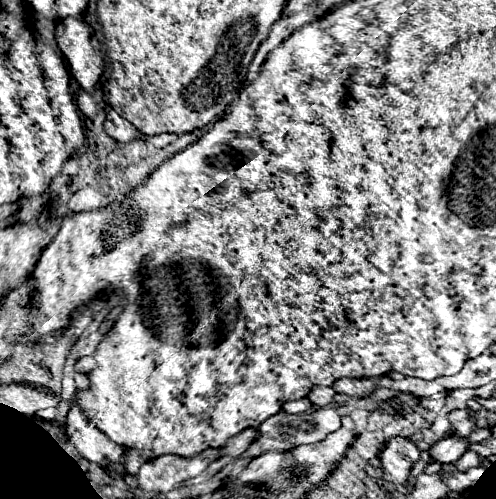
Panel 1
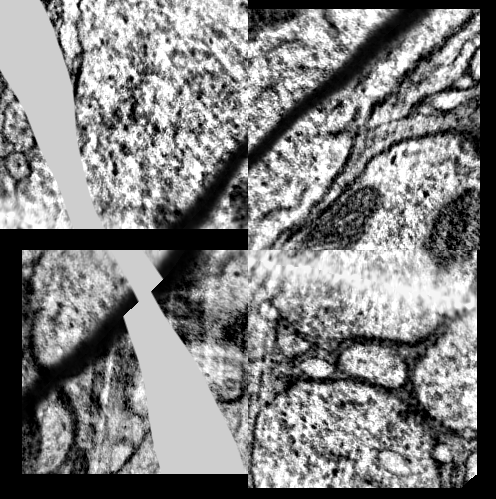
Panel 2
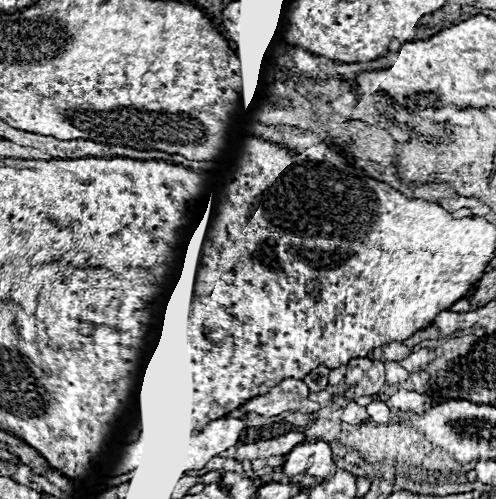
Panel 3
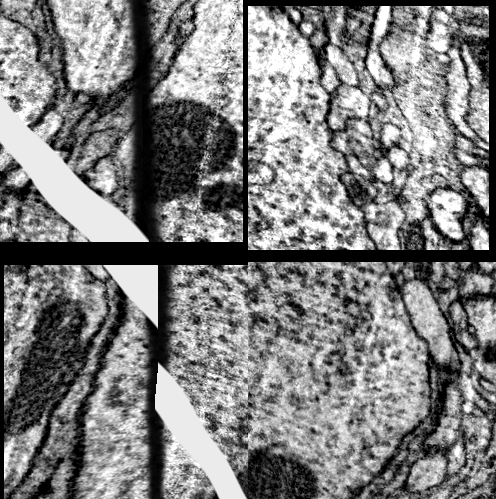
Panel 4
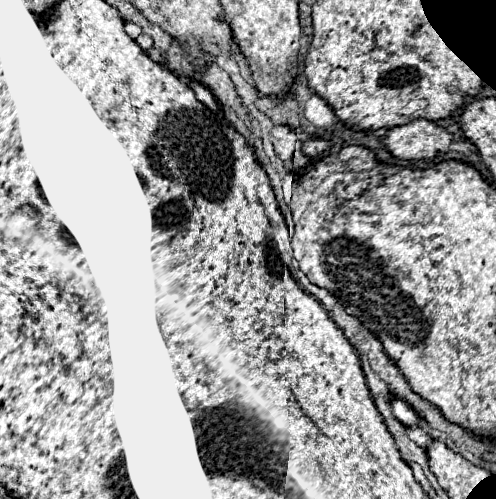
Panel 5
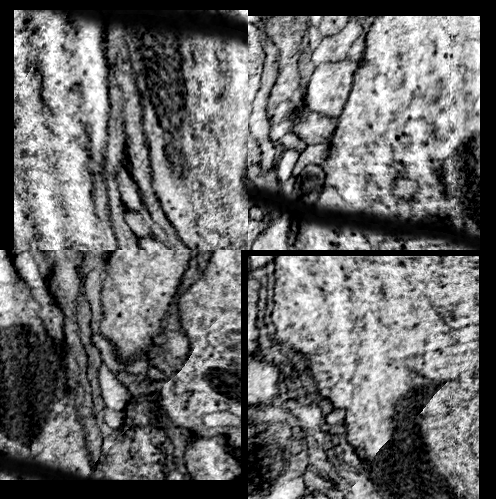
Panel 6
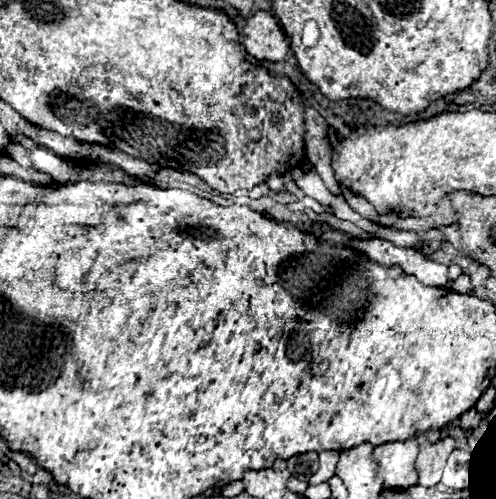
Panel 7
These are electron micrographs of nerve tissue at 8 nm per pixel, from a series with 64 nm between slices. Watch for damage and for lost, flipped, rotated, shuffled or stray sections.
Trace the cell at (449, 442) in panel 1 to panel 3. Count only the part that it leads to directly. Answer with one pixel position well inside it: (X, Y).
(271, 495)

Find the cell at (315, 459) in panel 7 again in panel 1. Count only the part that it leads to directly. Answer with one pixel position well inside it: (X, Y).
(320, 396)

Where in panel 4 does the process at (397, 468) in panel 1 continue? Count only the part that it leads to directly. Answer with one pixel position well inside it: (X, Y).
(447, 207)

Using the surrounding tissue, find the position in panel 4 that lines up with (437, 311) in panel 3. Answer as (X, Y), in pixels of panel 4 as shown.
(298, 39)

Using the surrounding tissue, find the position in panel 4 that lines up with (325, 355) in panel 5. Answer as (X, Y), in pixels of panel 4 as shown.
(126, 402)

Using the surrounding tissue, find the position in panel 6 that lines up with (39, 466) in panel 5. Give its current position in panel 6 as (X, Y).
(344, 360)

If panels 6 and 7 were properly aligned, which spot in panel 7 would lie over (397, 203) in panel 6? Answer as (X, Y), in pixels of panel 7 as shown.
(309, 383)

